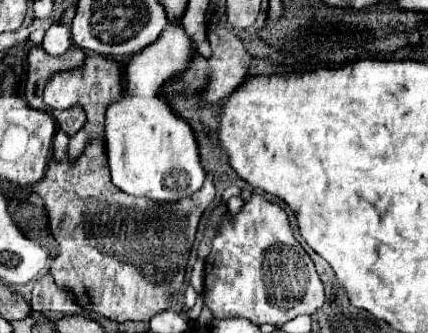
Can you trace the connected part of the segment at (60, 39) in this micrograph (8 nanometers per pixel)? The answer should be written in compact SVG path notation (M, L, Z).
M56 18L52 22L52 26L48 28L46 36L44 36L42 48L50 56L60 56L60 54L64 54L70 48L70 44L72 44L72 40L70 40L70 26L62 18Z

